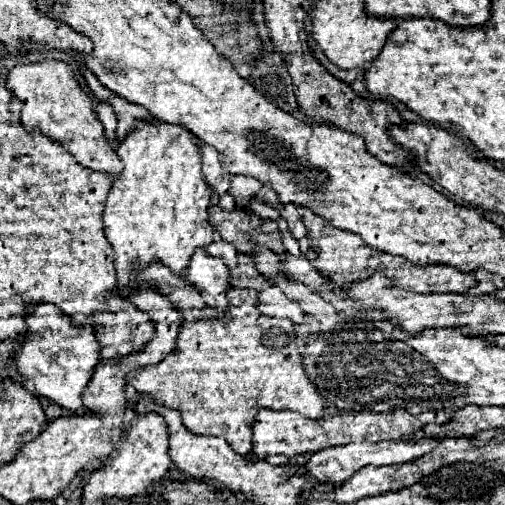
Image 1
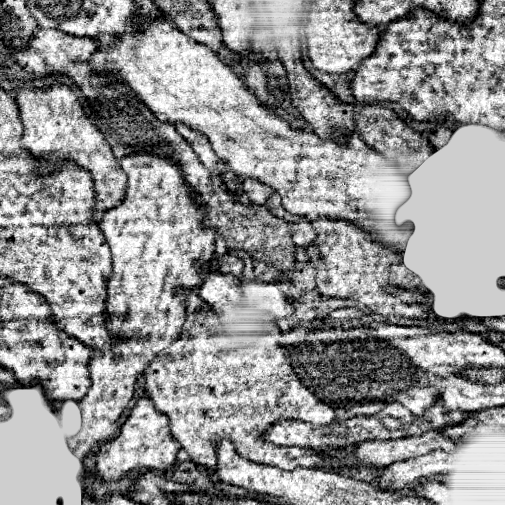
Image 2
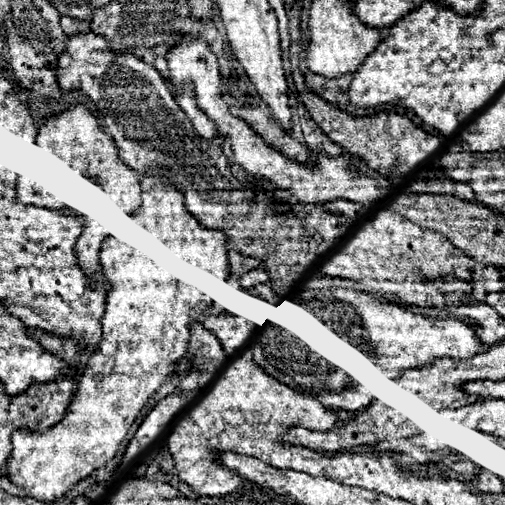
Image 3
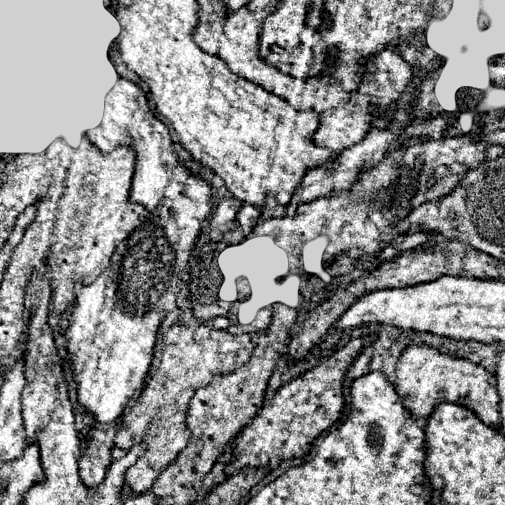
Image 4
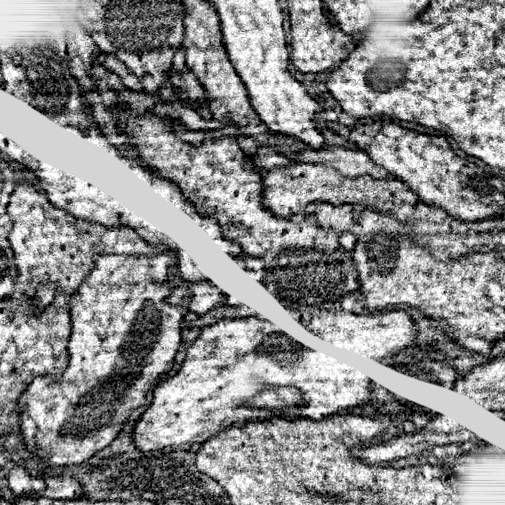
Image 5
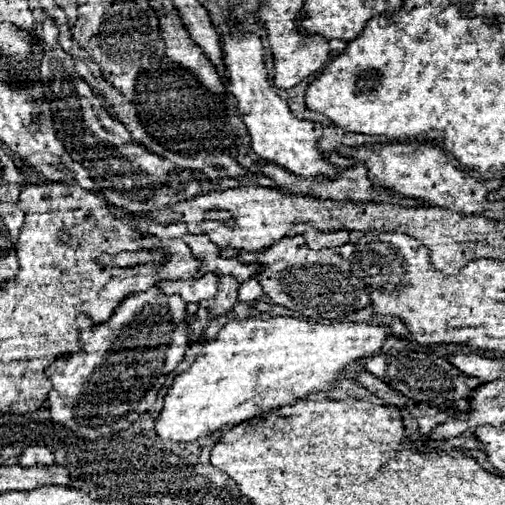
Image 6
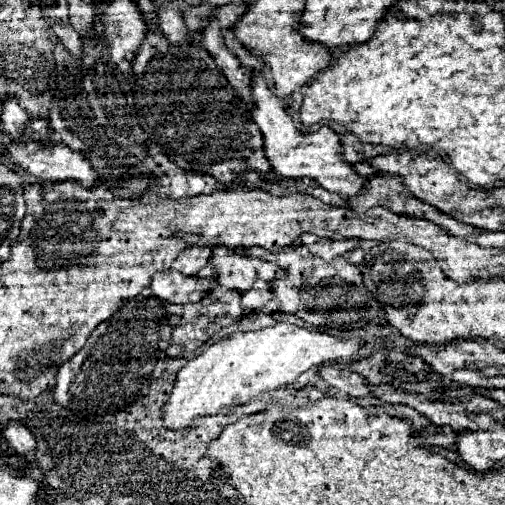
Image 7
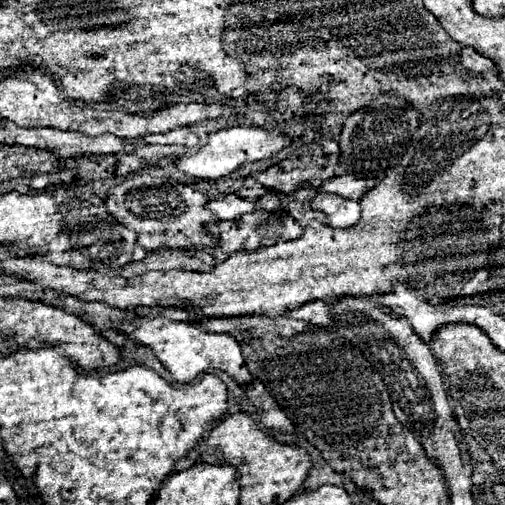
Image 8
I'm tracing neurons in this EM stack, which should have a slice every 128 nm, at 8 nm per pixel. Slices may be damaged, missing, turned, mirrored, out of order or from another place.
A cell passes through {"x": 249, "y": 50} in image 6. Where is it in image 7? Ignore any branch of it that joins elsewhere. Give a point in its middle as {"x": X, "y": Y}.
{"x": 320, "y": 156}

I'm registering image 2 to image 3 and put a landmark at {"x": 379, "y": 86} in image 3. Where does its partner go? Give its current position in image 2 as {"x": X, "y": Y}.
{"x": 366, "y": 88}

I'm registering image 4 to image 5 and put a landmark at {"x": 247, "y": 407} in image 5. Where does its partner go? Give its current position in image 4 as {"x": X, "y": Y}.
{"x": 109, "y": 203}

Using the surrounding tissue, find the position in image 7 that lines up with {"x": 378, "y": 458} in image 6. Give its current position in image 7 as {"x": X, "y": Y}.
{"x": 370, "y": 462}

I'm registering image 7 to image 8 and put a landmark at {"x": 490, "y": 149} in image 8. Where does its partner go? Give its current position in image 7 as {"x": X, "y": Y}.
{"x": 6, "y": 332}

